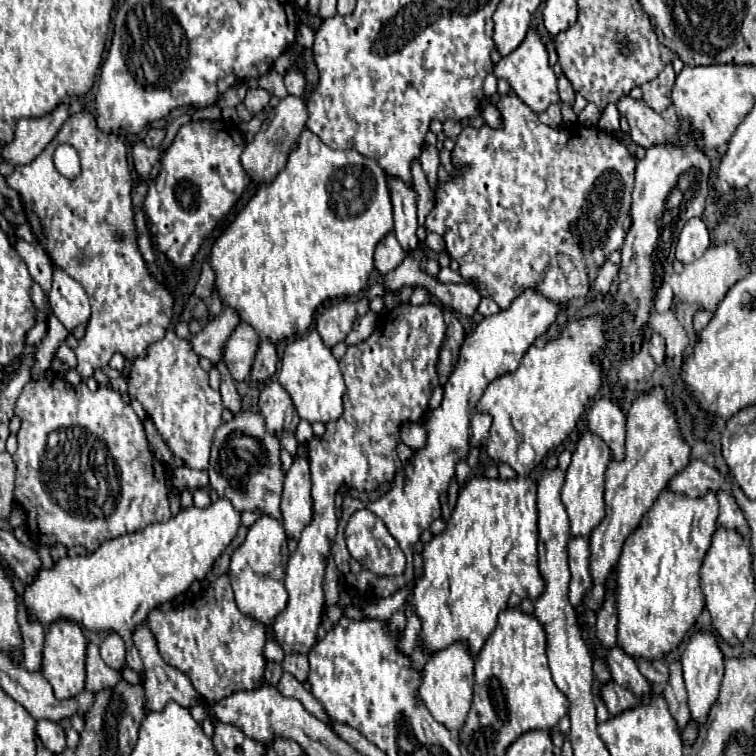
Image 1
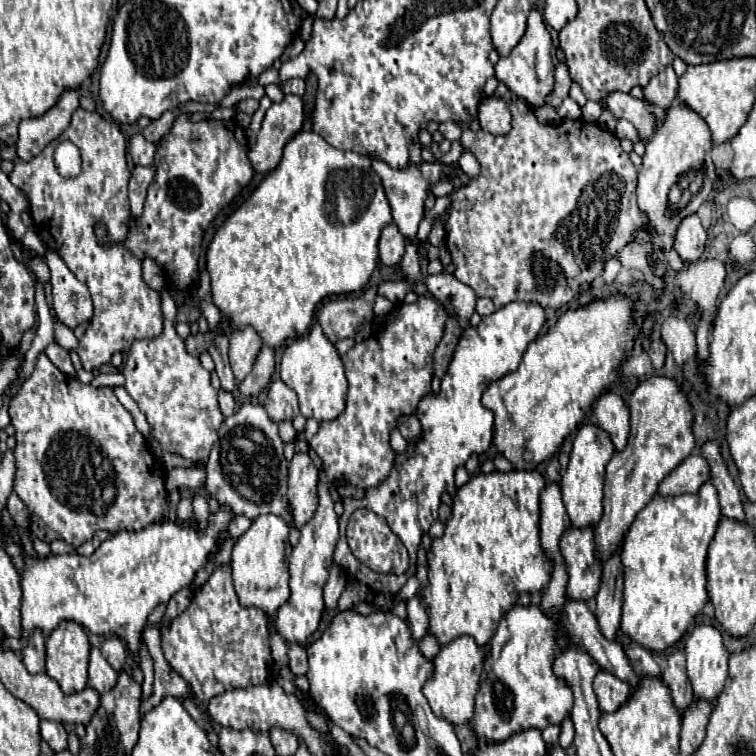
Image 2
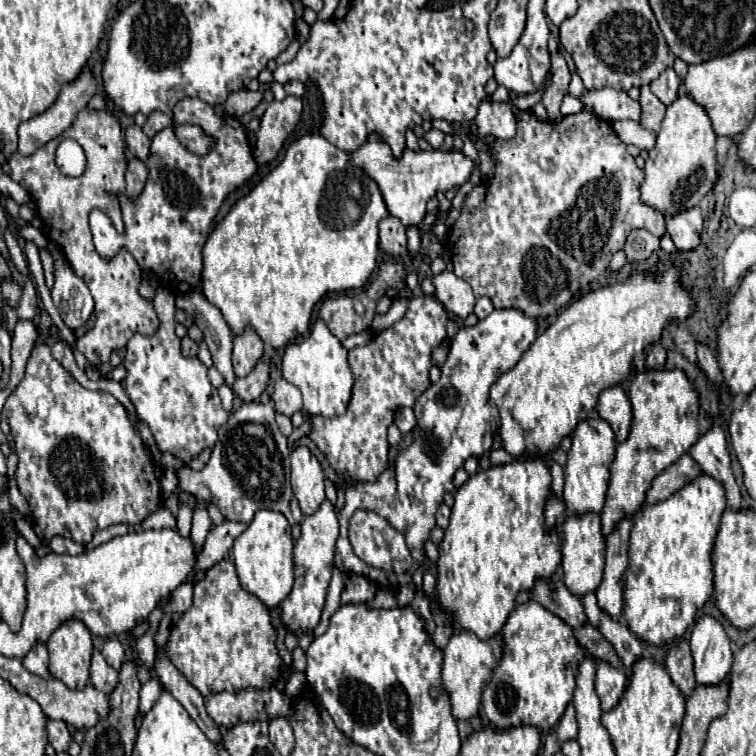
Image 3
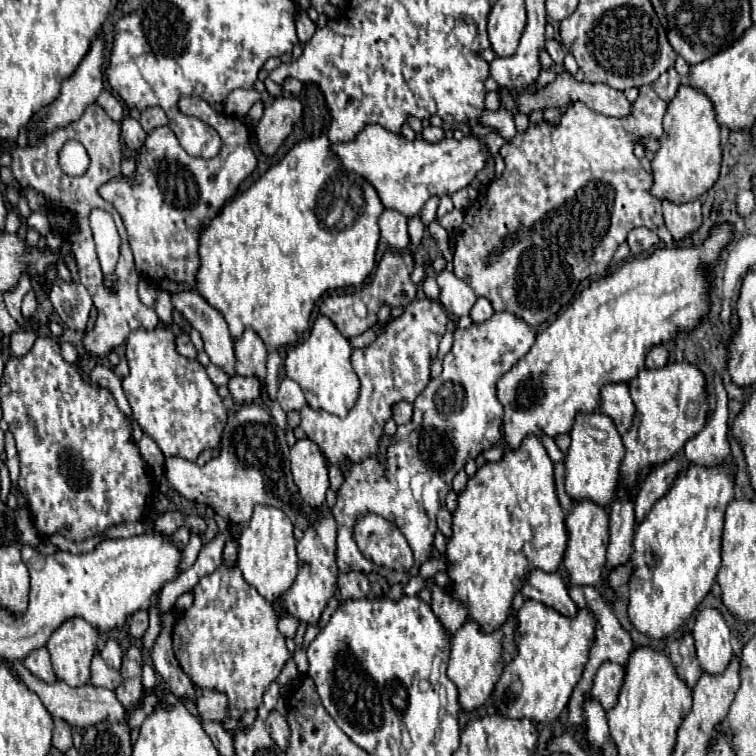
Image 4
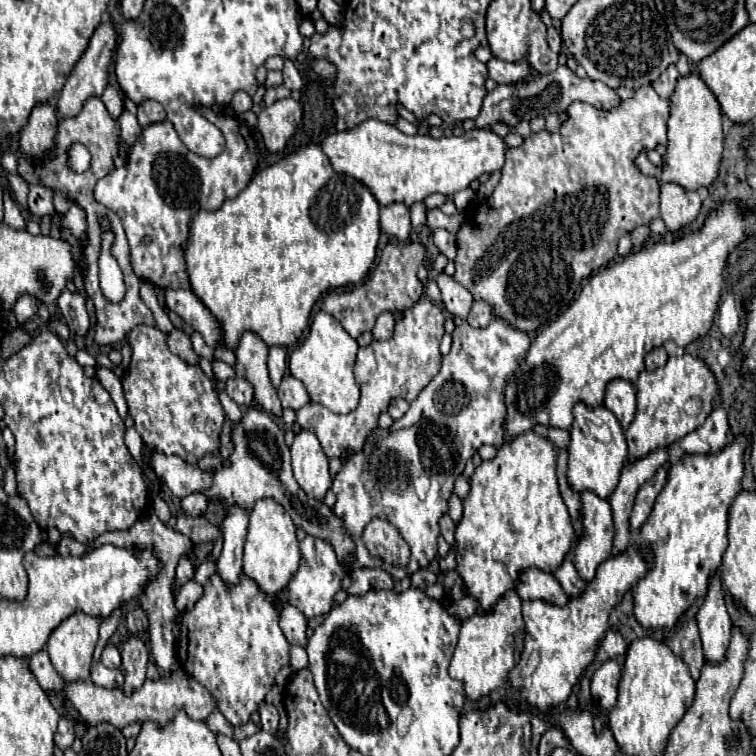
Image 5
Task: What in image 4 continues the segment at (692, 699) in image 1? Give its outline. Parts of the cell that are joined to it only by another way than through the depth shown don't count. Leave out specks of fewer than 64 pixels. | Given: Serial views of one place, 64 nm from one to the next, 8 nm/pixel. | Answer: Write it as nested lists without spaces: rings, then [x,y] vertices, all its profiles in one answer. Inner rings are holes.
[[[718,608],[700,610],[692,632],[702,670],[710,674],[724,672],[734,652],[730,646],[730,630],[722,612]]]

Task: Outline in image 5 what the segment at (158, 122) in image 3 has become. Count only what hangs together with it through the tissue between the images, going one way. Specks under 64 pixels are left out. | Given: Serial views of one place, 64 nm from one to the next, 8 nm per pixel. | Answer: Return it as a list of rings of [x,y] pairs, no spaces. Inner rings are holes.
[[[144,100],[144,104],[138,104],[138,114],[136,114],[140,126],[148,126],[154,122],[160,122],[166,118],[166,112],[160,102],[156,100]]]

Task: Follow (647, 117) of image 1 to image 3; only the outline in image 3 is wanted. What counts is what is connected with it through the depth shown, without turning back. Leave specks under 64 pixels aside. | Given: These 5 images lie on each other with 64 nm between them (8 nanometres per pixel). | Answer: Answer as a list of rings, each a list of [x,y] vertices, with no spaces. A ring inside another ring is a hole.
[[[600,88],[596,92],[582,92],[582,104],[590,106],[592,112],[600,118],[606,120],[640,120],[640,104],[624,90],[614,90],[614,88]]]

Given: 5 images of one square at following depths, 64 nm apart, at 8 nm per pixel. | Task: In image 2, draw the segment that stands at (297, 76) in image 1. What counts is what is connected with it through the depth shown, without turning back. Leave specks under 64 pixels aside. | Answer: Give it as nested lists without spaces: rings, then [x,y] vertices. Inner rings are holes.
[[[292,78],[288,80],[284,86],[282,86],[284,94],[296,94],[296,96],[302,96],[304,94],[304,80],[302,78]]]

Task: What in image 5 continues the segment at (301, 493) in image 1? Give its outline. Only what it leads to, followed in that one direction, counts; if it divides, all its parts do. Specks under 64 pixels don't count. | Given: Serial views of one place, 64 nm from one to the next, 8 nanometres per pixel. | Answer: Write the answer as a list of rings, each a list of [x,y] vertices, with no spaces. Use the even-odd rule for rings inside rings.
[[[302,430],[294,436],[292,450],[292,468],[296,482],[304,488],[310,498],[322,500],[332,486],[328,456],[324,454],[314,432]]]

